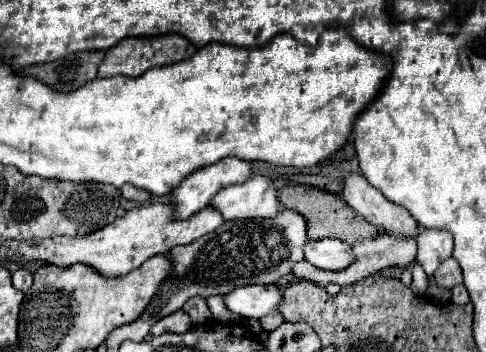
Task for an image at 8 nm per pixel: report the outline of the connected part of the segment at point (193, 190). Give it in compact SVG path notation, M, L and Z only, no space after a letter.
M225 158L209 168L201 168L201 172L193 172L185 184L179 184L177 190L173 190L173 206L177 218L189 218L195 212L209 206L211 198L231 186L245 182L253 174L251 162L237 160L237 158Z

